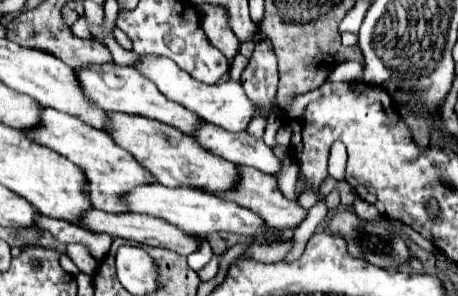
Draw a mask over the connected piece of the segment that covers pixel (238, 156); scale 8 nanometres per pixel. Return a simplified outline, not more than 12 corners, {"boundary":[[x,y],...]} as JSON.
{"boundary":[[212,123],[194,137],[204,149],[268,175],[282,163],[262,139]]}

